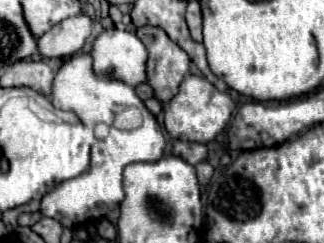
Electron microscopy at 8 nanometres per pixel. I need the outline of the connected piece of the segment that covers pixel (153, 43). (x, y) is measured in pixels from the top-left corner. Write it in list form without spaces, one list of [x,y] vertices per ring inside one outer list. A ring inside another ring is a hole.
[[[139,27],[137,37],[147,45],[149,51],[149,85],[153,85],[155,97],[161,103],[167,103],[177,93],[181,79],[189,73],[191,59],[177,43],[167,37],[161,27]]]

